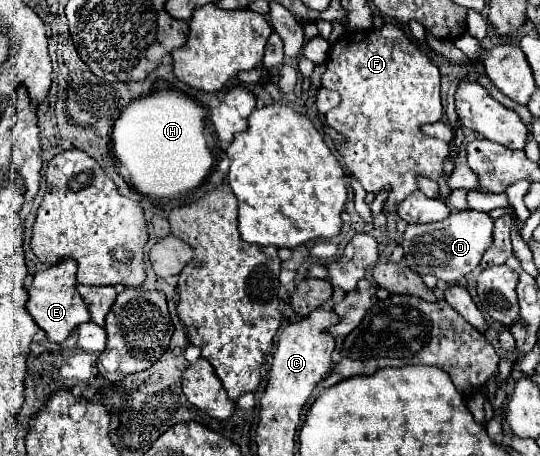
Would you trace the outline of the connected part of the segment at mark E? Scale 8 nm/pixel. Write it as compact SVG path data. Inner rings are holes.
M64 259L58 265L34 273L32 285L28 287L28 297L30 297L26 303L28 313L52 343L66 341L66 337L76 329L76 325L90 321L88 307L80 293L76 291L76 261Z

